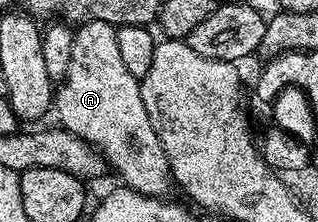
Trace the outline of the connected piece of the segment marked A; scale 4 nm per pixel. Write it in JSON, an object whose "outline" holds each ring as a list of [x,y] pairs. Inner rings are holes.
{"outline":[[[84,21],[74,29],[72,43],[72,63],[68,65],[66,80],[57,86],[52,102],[53,112],[58,112],[57,124],[72,135],[84,139],[97,147],[111,170],[122,176],[121,184],[127,189],[135,189],[149,197],[165,198],[172,189],[170,164],[164,155],[164,147],[144,111],[144,99],[139,78],[128,75],[120,56],[120,47],[116,44],[118,29],[103,21]]]}

